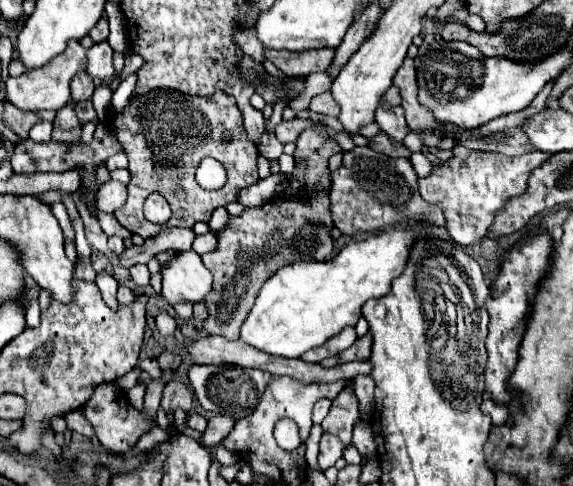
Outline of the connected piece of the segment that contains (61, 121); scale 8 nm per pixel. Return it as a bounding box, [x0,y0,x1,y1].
[54,102,80,130]

